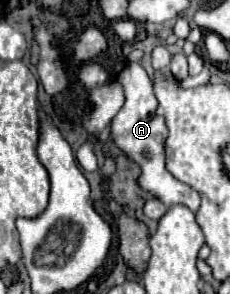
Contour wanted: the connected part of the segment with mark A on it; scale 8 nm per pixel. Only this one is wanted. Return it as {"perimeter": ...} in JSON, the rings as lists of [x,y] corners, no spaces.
{"perimeter":[[[130,62],[120,74],[118,74],[118,82],[124,86],[124,96],[126,102],[120,108],[120,112],[114,116],[112,120],[112,140],[122,148],[122,152],[126,152],[126,156],[130,156],[134,162],[140,164],[142,174],[138,178],[140,186],[146,188],[148,192],[152,192],[156,198],[160,198],[166,206],[172,204],[184,204],[188,206],[192,212],[198,210],[200,206],[200,196],[196,190],[192,190],[190,186],[186,186],[184,182],[176,180],[166,168],[164,168],[164,140],[166,140],[166,124],[164,118],[160,118],[156,114],[156,106],[158,100],[154,96],[154,86],[150,76],[146,74],[146,70],[140,64]]]}

